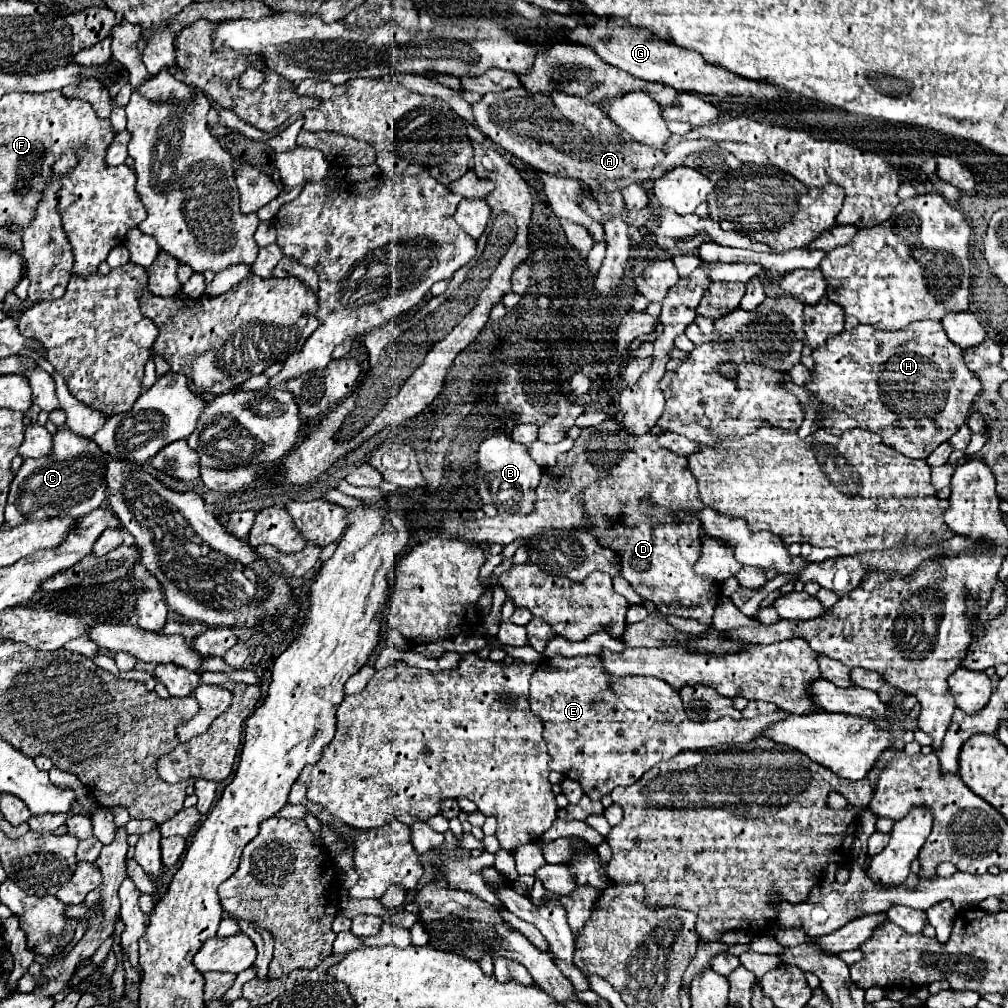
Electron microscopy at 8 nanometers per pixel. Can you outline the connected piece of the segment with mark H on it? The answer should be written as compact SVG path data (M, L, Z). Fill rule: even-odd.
M938 320L915 321L899 330L878 330L858 324L852 330L830 336L812 352L812 358L814 370L804 388L820 402L818 412L824 412L824 430L842 434L844 430L864 428L880 434L884 444L908 458L926 460L942 442L948 442L970 416L972 402L980 392L980 380L966 368L962 348L948 340Z

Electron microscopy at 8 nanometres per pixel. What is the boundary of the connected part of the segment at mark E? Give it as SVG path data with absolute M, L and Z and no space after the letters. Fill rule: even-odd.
M598 656L544 658L530 682L530 708L544 720L544 740L548 744L548 754L552 756L550 768L580 782L584 794L592 800L600 800L616 786L634 784L644 772L648 772L648 768L662 760L670 760L682 750L702 750L724 742L752 742L762 736L770 724L776 724L782 716L786 716L782 710L776 710L774 714L756 716L752 720L734 720L726 716L714 722L694 722L686 716L680 706L680 696L674 688L670 688L670 684L650 676L610 676L602 668L602 660L598 660Z

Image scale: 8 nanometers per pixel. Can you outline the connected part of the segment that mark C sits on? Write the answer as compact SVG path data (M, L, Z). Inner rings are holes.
M66 424L64 432L54 434L54 448L50 456L42 456L36 460L24 460L20 470L16 472L8 504L4 510L4 526L12 528L26 520L50 518L50 516L70 516L82 518L96 510L106 500L106 454L94 444L90 438L82 438L74 434Z

